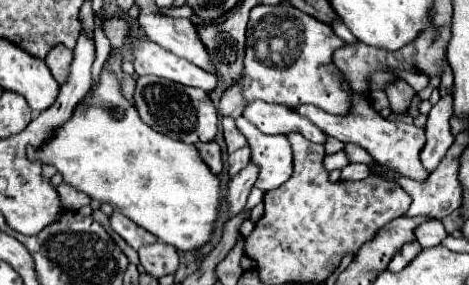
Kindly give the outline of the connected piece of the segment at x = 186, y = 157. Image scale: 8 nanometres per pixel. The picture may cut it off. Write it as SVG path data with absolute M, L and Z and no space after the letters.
M103 66L97 86L77 104L71 118L39 148L29 146L27 158L55 166L65 184L115 206L161 242L177 250L201 248L217 220L219 178L203 164L193 144L171 140L147 126L121 88L115 72Z

